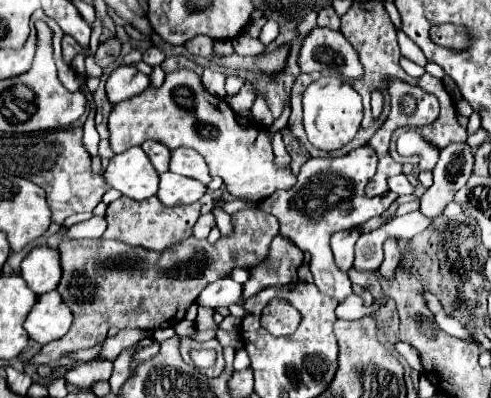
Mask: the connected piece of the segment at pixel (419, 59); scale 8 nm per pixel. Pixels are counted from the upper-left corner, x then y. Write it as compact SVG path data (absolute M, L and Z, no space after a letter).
M396 30L397 33L397 41L400 43L400 49L402 49L402 55L406 57L406 59L410 59L410 61L414 61L414 63L418 63L418 65L426 65L428 61L426 61L426 57L424 57L424 53L402 33L402 30Z

